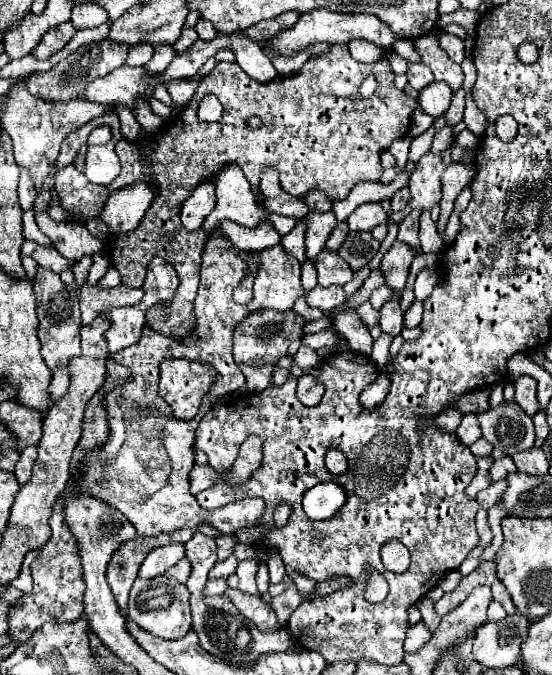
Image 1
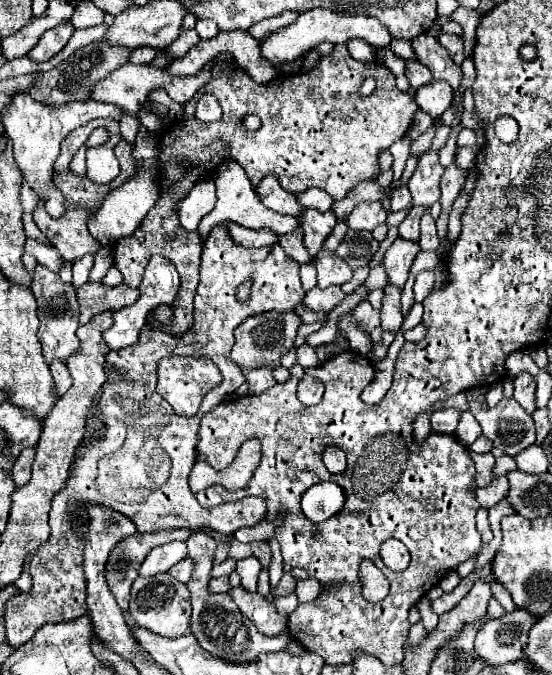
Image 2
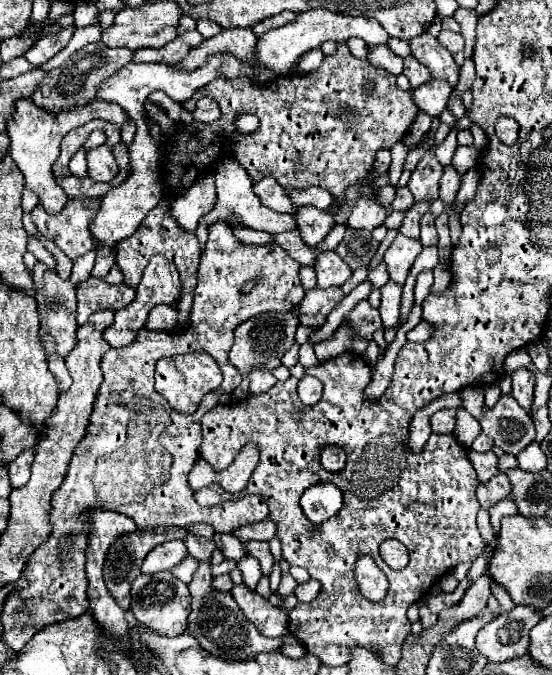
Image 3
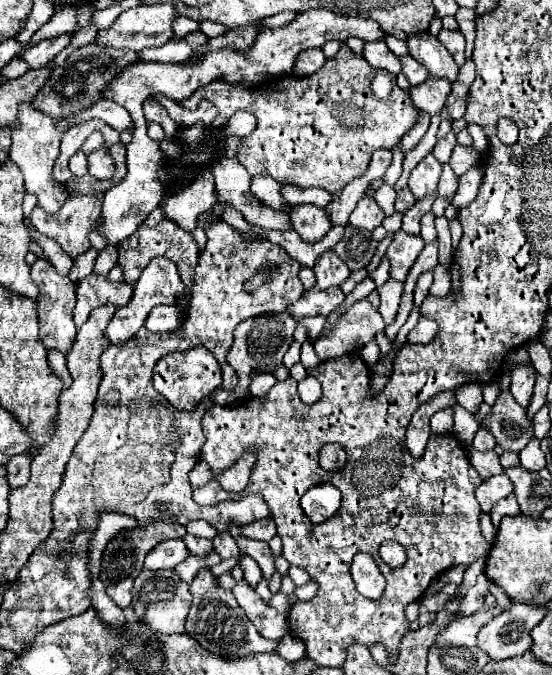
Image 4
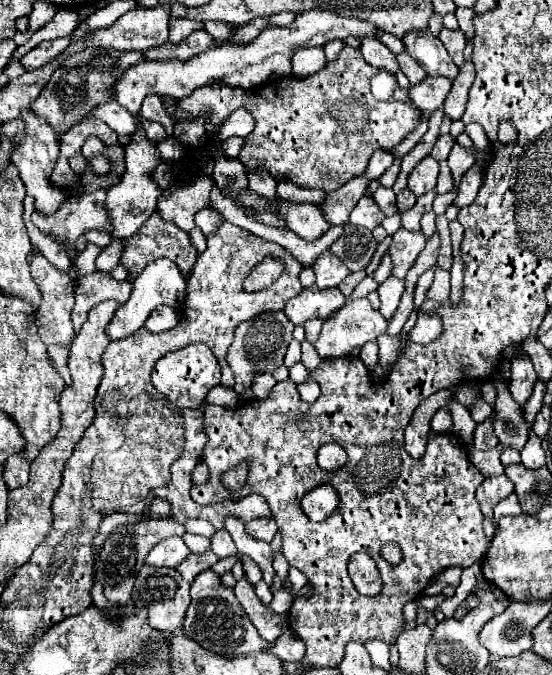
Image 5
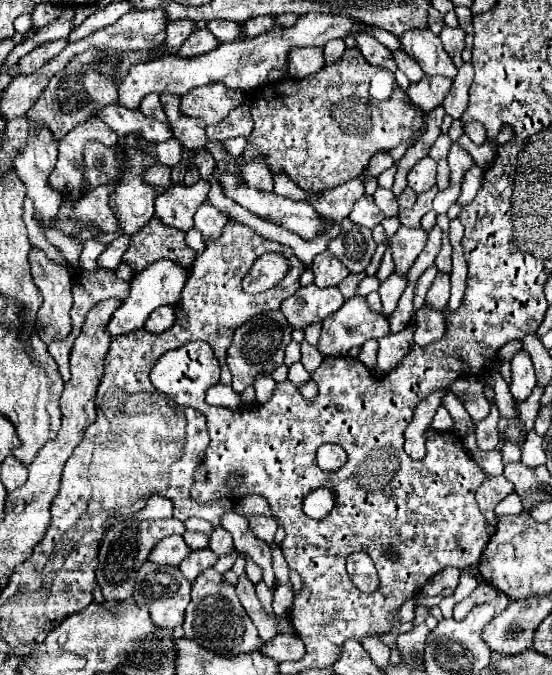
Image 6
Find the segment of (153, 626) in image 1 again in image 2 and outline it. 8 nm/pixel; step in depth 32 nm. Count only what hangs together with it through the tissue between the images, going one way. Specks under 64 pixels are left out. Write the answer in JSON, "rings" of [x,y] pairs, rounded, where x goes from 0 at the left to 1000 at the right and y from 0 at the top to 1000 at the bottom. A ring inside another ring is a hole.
{"rings":[[[304,847],[272,853],[272,856],[250,853],[239,865],[236,910],[243,913],[250,927],[268,930],[272,936],[286,942],[297,942],[297,945],[333,942],[341,933],[341,921],[344,921],[344,877],[337,865],[304,853]]]}

